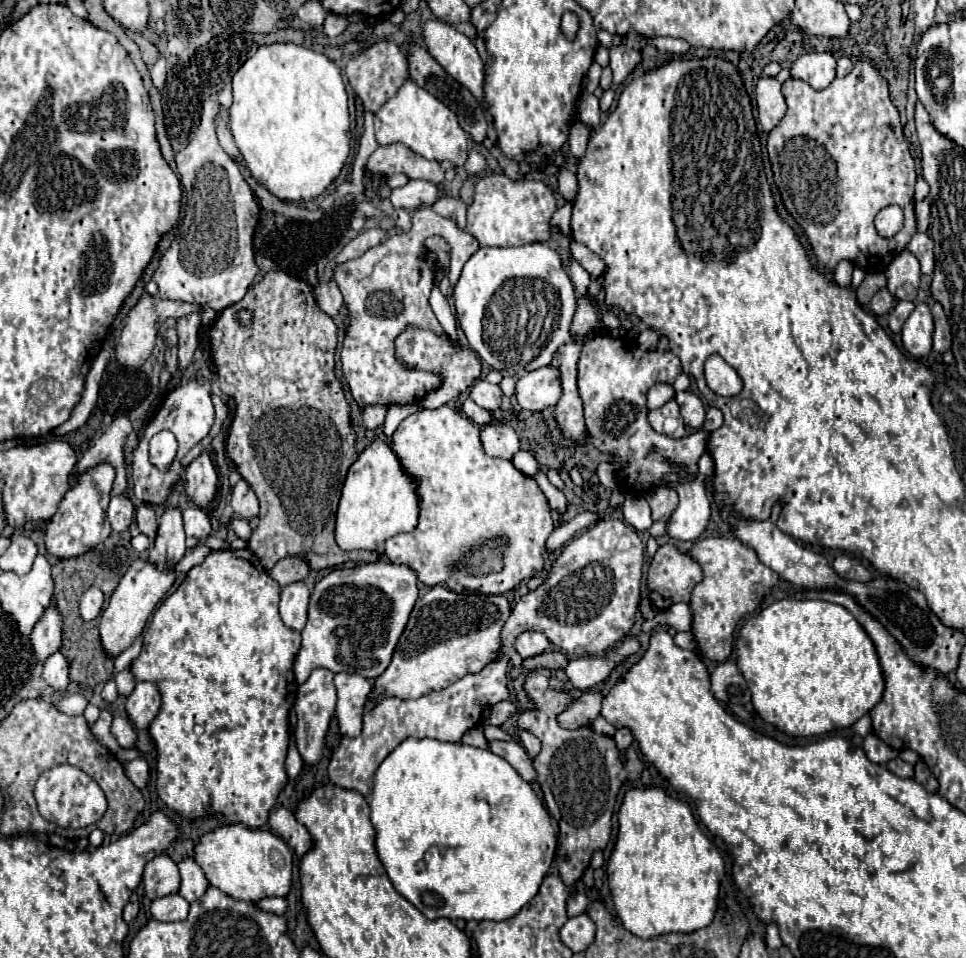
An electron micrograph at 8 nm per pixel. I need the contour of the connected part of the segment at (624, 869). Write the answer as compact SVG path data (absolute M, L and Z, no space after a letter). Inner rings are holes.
M635 788L625 794L619 808L619 832L613 854L607 864L607 880L613 896L617 918L623 928L639 938L657 938L663 934L679 932L689 934L711 924L717 912L719 882L723 876L723 858L709 838L697 826L691 808L677 802L661 788Z

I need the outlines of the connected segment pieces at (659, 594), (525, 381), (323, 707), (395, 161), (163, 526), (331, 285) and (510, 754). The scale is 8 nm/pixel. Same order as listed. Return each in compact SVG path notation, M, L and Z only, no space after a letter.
M663 544L655 552L647 570L647 588L651 602L665 610L675 602L689 602L693 588L703 580L703 570L675 544Z
M551 364L527 372L517 380L517 402L521 408L537 412L555 406L561 398L561 378Z
M315 668L311 672L311 676L307 678L307 682L301 684L299 690L297 690L295 740L297 740L297 750L299 750L305 764L317 764L321 760L329 720L335 712L335 700L337 700L337 694L335 694L335 686L333 686L333 672L329 672L325 668Z
M403 144L377 146L377 150L367 158L365 168L371 174L383 178L389 178L393 174L407 174L409 178L429 180L433 184L441 184L445 180L445 172L441 170L439 162L425 160Z
M167 508L159 518L159 530L155 538L155 546L149 552L149 560L153 564L161 564L161 568L173 568L185 554L185 530L181 510Z
M334 280L320 282L314 287L314 296L317 305L325 314L329 314L329 316L339 314L339 310L343 306L343 296Z
M495 740L495 742L489 742L491 746L491 752L495 752L497 756L505 758L517 772L523 780L527 782L533 782L537 778L537 772L533 768L533 760L527 756L525 748L521 746L521 742L503 742L503 740Z

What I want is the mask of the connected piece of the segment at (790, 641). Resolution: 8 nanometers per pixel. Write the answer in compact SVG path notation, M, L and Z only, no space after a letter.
M783 598L757 616L745 620L737 642L737 668L747 680L753 706L765 722L771 722L789 736L819 736L833 728L847 728L865 716L883 696L883 674L875 646L855 616L833 602Z

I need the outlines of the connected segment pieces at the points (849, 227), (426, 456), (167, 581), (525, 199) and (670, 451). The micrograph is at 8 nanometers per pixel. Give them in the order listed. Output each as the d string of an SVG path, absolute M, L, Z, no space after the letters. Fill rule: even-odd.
M857 60L855 68L847 76L835 78L825 90L813 90L807 82L789 78L783 84L783 96L787 112L769 132L767 154L783 202L793 204L791 216L803 228L817 262L829 272L835 272L835 266L841 260L851 260L865 272L885 272L891 260L903 252L905 244L909 244L913 234L917 234L913 208L913 186L917 178L915 160L903 134L899 110L889 98L887 80L875 66ZM891 204L899 204L903 208L905 226L897 232L897 236L887 240L875 232L873 220L879 210Z
M447 404L437 410L423 408L397 426L391 446L401 458L403 468L419 482L417 494L421 498L421 514L417 528L389 538L383 554L395 564L409 564L415 568L419 582L425 586L447 586L453 592L503 594L517 588L521 580L543 570L547 558L543 546L547 536L555 530L555 524L547 498L537 482L521 474L509 460L487 456L479 436L479 426Z
M135 560L129 566L129 570L121 578L119 586L115 588L115 592L109 600L109 606L101 614L99 636L101 636L101 644L103 644L107 656L117 658L121 652L125 652L135 642L135 638L143 632L147 618L153 614L155 606L167 594L167 590L171 588L173 582L175 582L173 572L155 570L155 566L149 564L147 560Z
M491 174L481 178L475 184L475 196L473 204L467 208L467 232L479 240L481 246L521 246L527 242L545 242L551 240L553 228L551 228L551 216L557 210L557 202L553 192L547 188L547 184L539 180L511 180L505 174Z
M595 334L583 344L579 358L579 394L583 400L587 430L593 438L593 444L601 452L621 456L623 468L619 470L619 482L633 492L647 492L665 480L689 482L697 474L697 462L707 448L709 434L687 434L675 440L665 434L657 434L647 422L645 388L651 388L659 382L673 384L681 372L681 362L673 352L667 350L661 354L657 350L641 350L631 338L609 338ZM629 464L637 466L639 476L635 480L627 474ZM679 468L685 468L689 476L677 476Z

